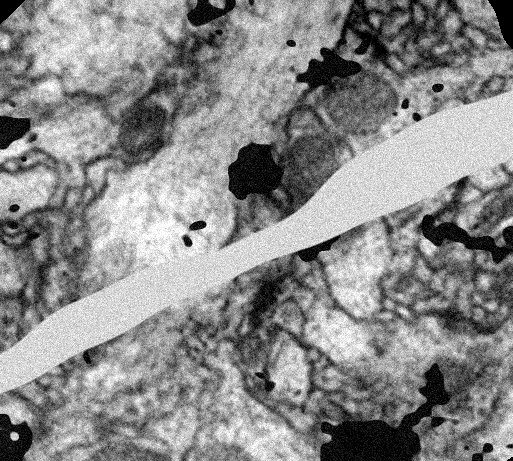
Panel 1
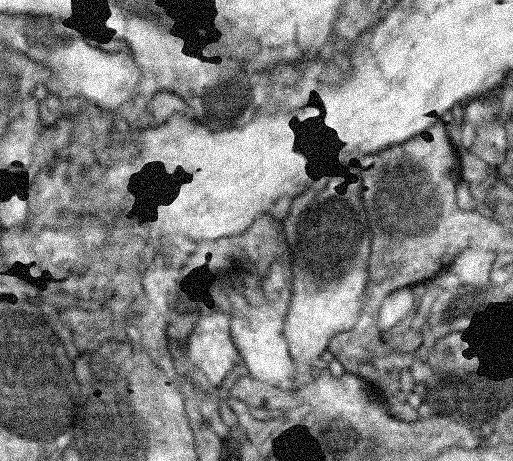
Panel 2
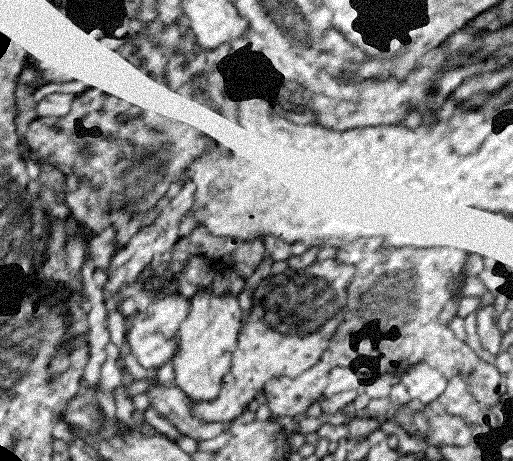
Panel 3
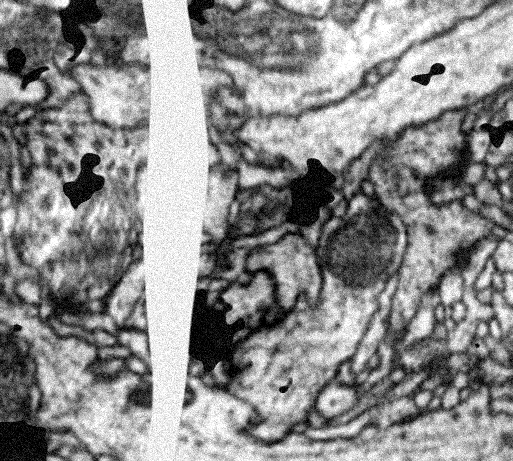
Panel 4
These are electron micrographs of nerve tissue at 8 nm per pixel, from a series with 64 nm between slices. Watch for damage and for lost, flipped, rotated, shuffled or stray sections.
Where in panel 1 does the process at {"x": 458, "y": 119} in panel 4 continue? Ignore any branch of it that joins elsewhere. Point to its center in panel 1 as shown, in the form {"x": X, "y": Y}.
{"x": 386, "y": 114}

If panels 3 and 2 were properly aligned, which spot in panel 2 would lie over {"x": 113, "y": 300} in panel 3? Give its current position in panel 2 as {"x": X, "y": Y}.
{"x": 159, "y": 332}

